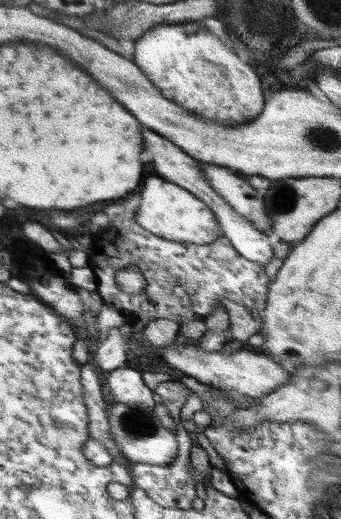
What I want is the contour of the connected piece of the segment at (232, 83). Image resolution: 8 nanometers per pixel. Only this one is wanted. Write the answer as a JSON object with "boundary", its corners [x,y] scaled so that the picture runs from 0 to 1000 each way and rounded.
{"boundary":[[[584,39],[537,46],[457,50],[396,79],[393,121],[434,148],[434,154],[496,195],[595,229],[636,233],[648,243],[701,243],[742,233],[774,208],[780,191],[760,156],[760,133],[704,118],[689,100],[651,81],[645,64],[625,66],[598,54]]]}

